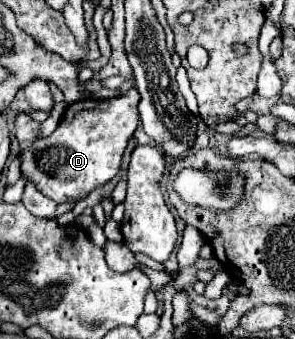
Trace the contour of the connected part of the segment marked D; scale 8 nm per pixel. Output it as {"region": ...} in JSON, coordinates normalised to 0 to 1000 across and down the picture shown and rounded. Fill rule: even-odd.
{"region":[[[444,263],[424,286],[369,298],[281,292],[227,310],[193,381],[166,404],[125,410],[98,434],[71,440],[71,522],[112,534],[125,558],[186,599],[275,587],[322,552],[356,546],[403,510],[410,451],[471,369],[464,310],[464,263]]]}

